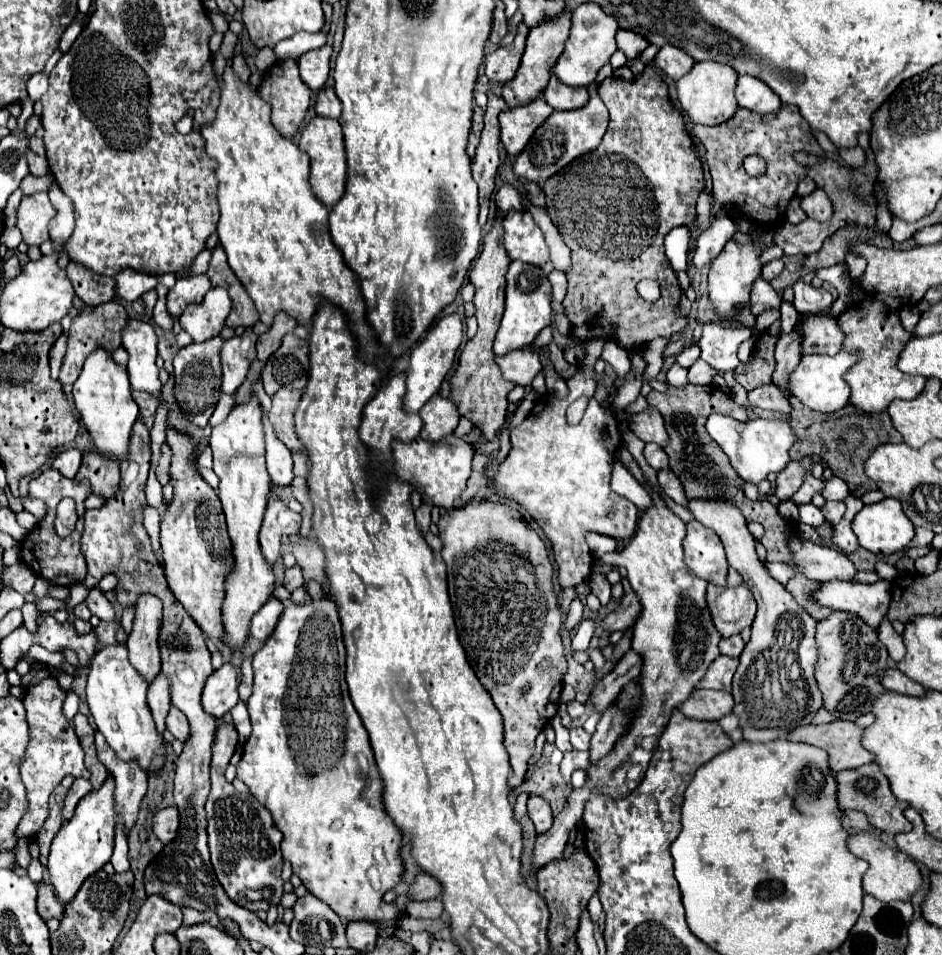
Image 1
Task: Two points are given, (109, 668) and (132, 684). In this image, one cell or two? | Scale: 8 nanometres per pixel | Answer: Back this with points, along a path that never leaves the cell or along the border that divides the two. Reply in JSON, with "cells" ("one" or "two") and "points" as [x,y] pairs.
{"cells":"one","points":[[130,698]]}

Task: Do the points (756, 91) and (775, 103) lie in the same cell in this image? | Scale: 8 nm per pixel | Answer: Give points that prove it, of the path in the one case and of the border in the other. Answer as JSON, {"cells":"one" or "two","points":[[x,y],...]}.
{"cells":"one","points":[[765,96]]}

